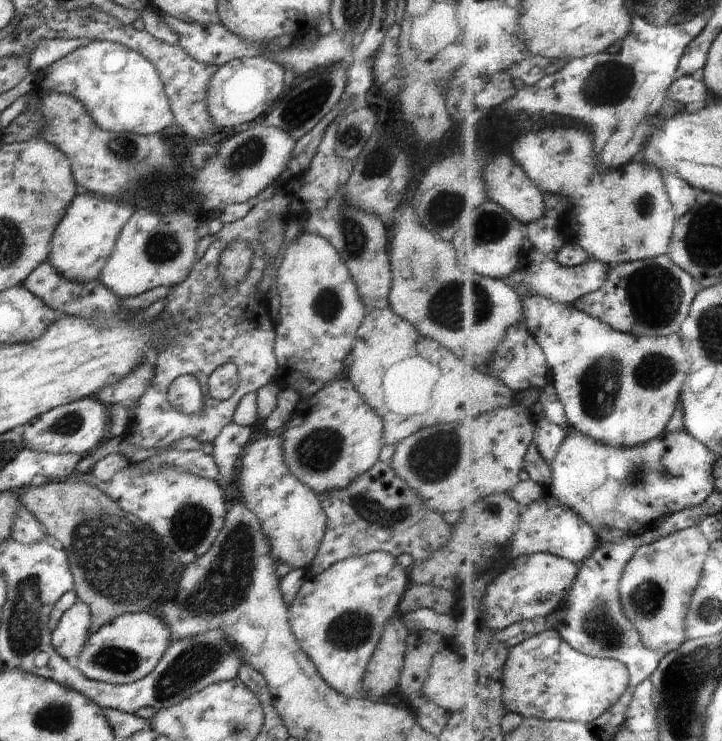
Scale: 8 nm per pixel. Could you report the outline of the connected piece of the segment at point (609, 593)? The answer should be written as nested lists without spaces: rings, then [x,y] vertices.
[[[698,505],[692,510],[677,512],[678,516],[670,516],[664,520],[662,526],[656,530],[638,536],[638,538],[622,538],[620,542],[606,542],[598,552],[594,552],[588,560],[582,564],[582,570],[579,572],[577,583],[574,584],[573,591],[569,594],[566,604],[566,624],[560,624],[562,636],[581,653],[586,652],[590,656],[600,658],[618,658],[624,664],[630,666],[632,670],[632,688],[628,694],[632,694],[644,680],[652,678],[652,674],[659,670],[660,656],[658,652],[650,650],[642,642],[641,632],[634,626],[631,618],[626,616],[626,610],[622,606],[622,594],[620,594],[620,582],[624,578],[624,570],[628,562],[634,558],[638,548],[642,544],[656,542],[660,538],[666,538],[674,532],[680,532],[684,528],[696,526],[704,522],[703,514],[705,513],[704,505]]]

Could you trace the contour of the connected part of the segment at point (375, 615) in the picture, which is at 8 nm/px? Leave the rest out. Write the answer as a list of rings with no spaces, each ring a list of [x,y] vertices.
[[[384,551],[371,552],[363,557],[350,557],[343,561],[338,561],[319,575],[308,575],[303,580],[302,586],[298,589],[297,595],[288,606],[290,628],[293,632],[294,638],[298,641],[300,648],[314,663],[318,674],[326,681],[326,684],[329,684],[336,692],[339,692],[350,699],[370,699],[364,698],[361,694],[361,691],[363,690],[363,676],[368,668],[368,664],[371,656],[373,655],[374,649],[378,644],[379,638],[381,637],[381,632],[385,626],[385,622],[392,615],[398,613],[399,602],[401,601],[402,595],[405,593],[409,584],[410,576],[408,575],[408,569],[402,567],[398,564],[395,557]]]

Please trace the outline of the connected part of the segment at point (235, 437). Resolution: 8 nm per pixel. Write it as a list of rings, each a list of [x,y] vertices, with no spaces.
[[[232,422],[225,426],[213,440],[212,455],[218,467],[215,481],[222,490],[232,482],[240,456],[243,454],[246,444],[250,442],[248,440],[250,434],[252,434],[251,427],[243,427]]]

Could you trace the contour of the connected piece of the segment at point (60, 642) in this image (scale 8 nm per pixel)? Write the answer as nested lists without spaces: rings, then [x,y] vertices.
[[[76,601],[62,613],[51,632],[51,645],[62,658],[73,662],[80,654],[92,633],[91,622],[91,610],[82,601]]]

